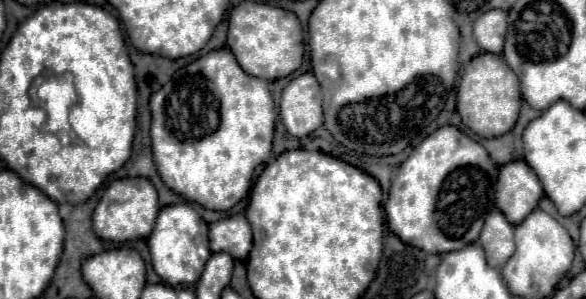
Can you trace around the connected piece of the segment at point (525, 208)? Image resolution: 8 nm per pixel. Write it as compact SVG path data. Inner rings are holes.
M511 161L501 167L495 185L495 205L511 225L521 223L543 197L541 183L525 161Z

